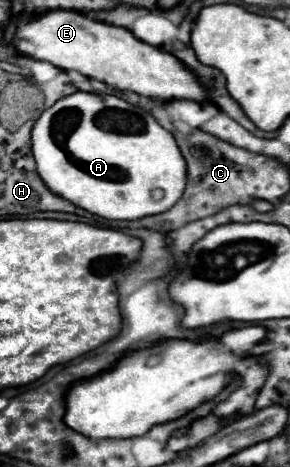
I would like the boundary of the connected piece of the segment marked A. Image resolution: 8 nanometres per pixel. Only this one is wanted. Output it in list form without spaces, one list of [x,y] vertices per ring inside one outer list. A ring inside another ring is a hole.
[[[75,92],[61,98],[39,116],[31,130],[31,142],[37,172],[45,186],[71,204],[107,220],[139,220],[161,214],[163,210],[169,210],[185,190],[187,168],[175,138],[147,110],[113,94],[101,96],[91,92]],[[157,188],[165,192],[161,200],[151,198]]]

